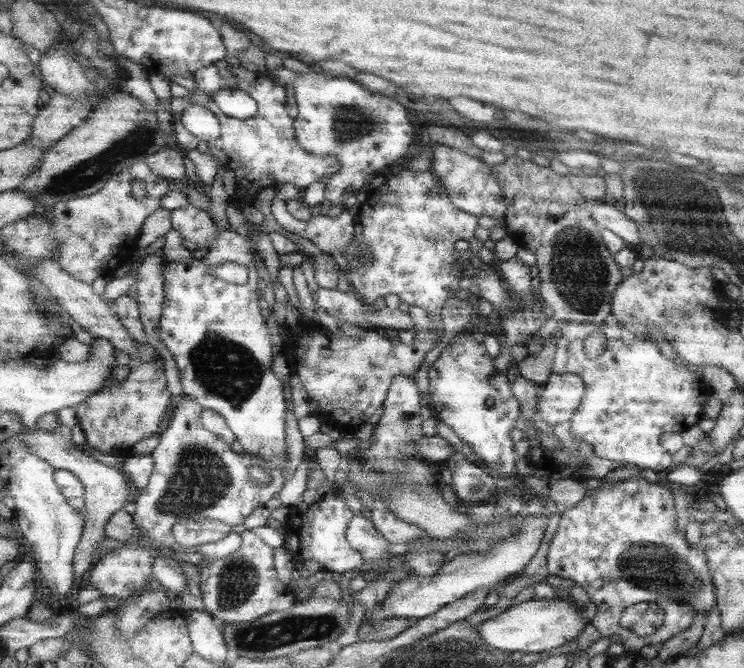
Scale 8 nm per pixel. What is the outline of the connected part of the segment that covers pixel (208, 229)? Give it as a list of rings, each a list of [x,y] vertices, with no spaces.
[[[194,204],[172,211],[172,221],[174,229],[182,233],[185,239],[198,243],[199,247],[210,248],[219,239],[220,230],[214,218]]]

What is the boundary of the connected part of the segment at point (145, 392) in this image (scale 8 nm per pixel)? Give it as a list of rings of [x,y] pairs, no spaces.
[[[163,360],[135,364],[126,380],[118,383],[111,374],[102,392],[93,394],[84,404],[78,406],[79,426],[85,433],[86,445],[104,454],[125,457],[131,454],[134,444],[165,429],[174,407],[174,396],[168,390]]]

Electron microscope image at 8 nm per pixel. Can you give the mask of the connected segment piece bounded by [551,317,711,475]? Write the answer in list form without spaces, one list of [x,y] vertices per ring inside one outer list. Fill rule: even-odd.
[[[607,318],[600,324],[573,323],[559,321],[562,334],[555,344],[557,346],[551,366],[560,374],[572,372],[577,374],[585,384],[585,393],[580,406],[570,421],[570,434],[573,439],[580,438],[594,446],[594,454],[612,462],[622,462],[629,466],[638,466],[644,470],[654,470],[663,475],[674,465],[672,455],[660,444],[660,437],[665,432],[684,432],[698,424],[702,418],[702,406],[711,392],[703,381],[700,370],[684,364],[676,364],[662,355],[656,342],[644,335],[634,334],[628,329],[618,329],[618,322]],[[593,332],[605,335],[605,350],[598,357],[588,359],[582,344],[586,336]]]

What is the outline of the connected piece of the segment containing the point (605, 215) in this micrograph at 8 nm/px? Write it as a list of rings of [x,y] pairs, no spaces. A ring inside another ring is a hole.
[[[614,201],[609,203],[591,202],[592,219],[601,232],[610,231],[624,239],[630,248],[639,249],[640,239],[637,224],[625,213],[616,208]]]

